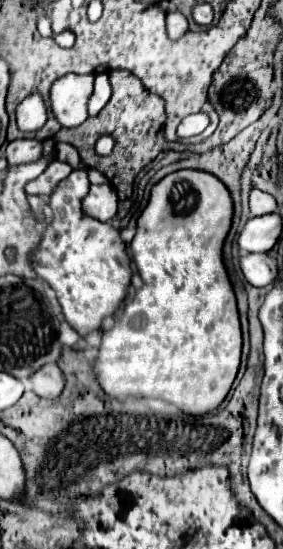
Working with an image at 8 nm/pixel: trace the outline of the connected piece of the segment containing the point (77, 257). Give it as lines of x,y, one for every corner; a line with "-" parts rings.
72,172
58,184
48,200
54,220
42,234
38,246
30,252
34,272
56,292
66,322
86,336
98,330
106,316
112,316
126,296
132,270
126,256
126,244
120,240
118,230
84,214
82,192
88,192
90,182
86,172

